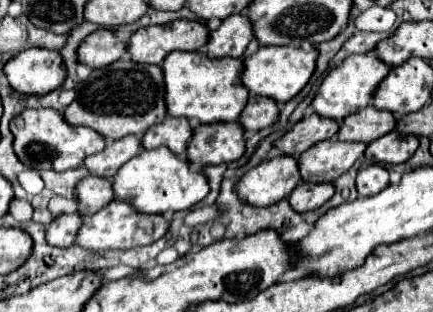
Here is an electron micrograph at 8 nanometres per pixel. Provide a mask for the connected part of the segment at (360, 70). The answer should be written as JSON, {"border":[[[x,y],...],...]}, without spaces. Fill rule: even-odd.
{"border":[[[351,55],[339,67],[327,73],[311,101],[311,107],[321,117],[343,121],[347,115],[357,113],[371,103],[371,93],[375,93],[375,85],[379,85],[379,79],[383,79],[387,73],[389,65],[383,65],[375,55]]]}

